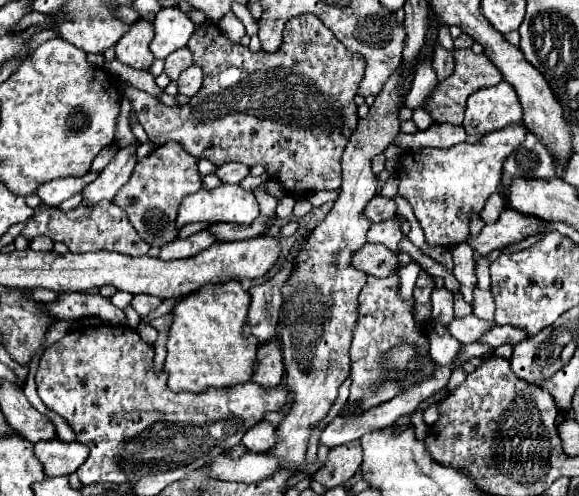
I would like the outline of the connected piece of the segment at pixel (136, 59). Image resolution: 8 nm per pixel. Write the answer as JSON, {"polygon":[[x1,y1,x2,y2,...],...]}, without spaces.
{"polygon":[[145,18,131,24,129,32,115,44,117,58,139,70,147,70,155,60,149,52,149,42,153,40,153,24]]}

